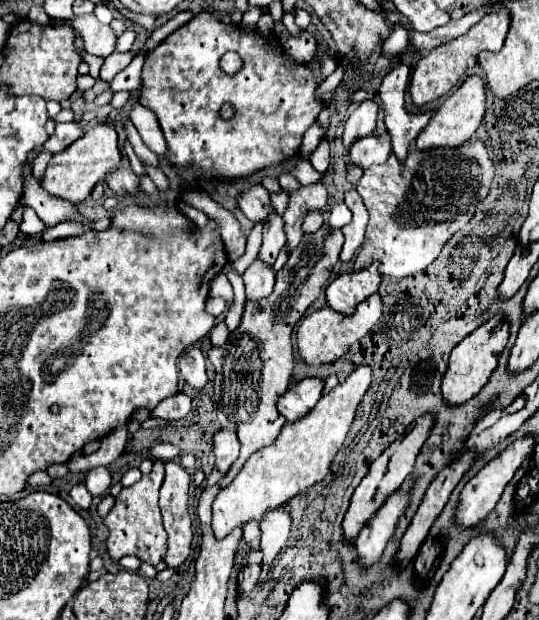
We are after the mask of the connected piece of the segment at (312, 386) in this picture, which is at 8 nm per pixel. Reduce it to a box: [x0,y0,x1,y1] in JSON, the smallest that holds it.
[278,377,324,421]

